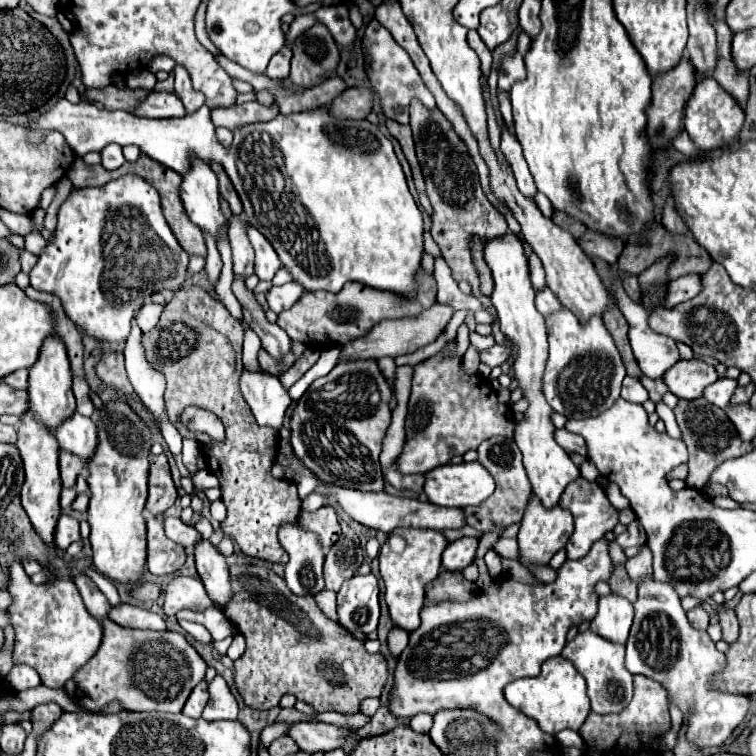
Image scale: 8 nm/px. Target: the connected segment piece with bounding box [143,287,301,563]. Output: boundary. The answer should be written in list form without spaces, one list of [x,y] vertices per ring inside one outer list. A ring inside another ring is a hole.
[[[181,287],[173,299],[165,305],[161,313],[159,325],[143,335],[143,345],[147,349],[147,357],[155,363],[157,369],[161,369],[167,377],[167,391],[165,391],[165,403],[169,411],[169,419],[179,427],[183,437],[197,439],[199,443],[209,443],[211,439],[207,433],[193,433],[187,429],[185,423],[181,423],[181,413],[185,407],[195,405],[203,407],[211,413],[215,413],[221,423],[225,425],[227,437],[223,443],[215,443],[211,453],[207,455],[207,469],[219,477],[219,485],[223,491],[223,503],[227,505],[227,519],[221,523],[227,537],[235,539],[239,549],[245,555],[269,561],[269,563],[287,563],[287,553],[277,541],[277,529],[283,521],[297,521],[301,513],[301,499],[297,495],[297,485],[287,479],[273,479],[271,467],[277,457],[279,449],[279,433],[271,427],[257,425],[249,405],[245,403],[241,391],[239,391],[239,377],[243,371],[241,363],[241,343],[243,343],[243,325],[231,317],[231,313],[225,309],[225,305],[217,299],[213,299],[205,289],[201,287]]]

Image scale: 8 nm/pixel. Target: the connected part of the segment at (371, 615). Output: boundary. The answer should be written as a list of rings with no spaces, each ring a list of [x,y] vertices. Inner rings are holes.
[[[355,575],[337,593],[339,623],[347,629],[371,633],[379,621],[379,585],[375,575]]]

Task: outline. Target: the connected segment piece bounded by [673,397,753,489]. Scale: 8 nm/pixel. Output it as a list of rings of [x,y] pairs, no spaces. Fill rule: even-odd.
[[[699,397],[693,401],[681,399],[673,411],[677,417],[679,429],[683,431],[683,441],[689,449],[687,485],[693,489],[703,489],[705,483],[709,481],[709,475],[713,473],[713,469],[719,467],[723,461],[745,455],[753,449],[753,443],[741,443],[741,437],[737,435],[737,429],[733,429],[733,423],[731,423],[731,433],[729,433],[729,417],[719,407],[715,407],[715,425],[713,425],[713,407],[709,407],[709,403],[705,403],[705,397]]]

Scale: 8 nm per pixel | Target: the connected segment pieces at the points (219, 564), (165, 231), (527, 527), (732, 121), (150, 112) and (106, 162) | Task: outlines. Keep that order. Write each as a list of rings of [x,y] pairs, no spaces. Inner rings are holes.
[[[211,541],[197,543],[193,547],[197,573],[211,597],[211,601],[219,603],[221,609],[227,607],[231,599],[231,587],[229,587],[229,567],[225,563],[225,557],[211,545]]]
[[[127,173],[103,187],[73,189],[59,207],[55,237],[39,255],[31,271],[31,287],[37,291],[59,295],[67,317],[97,341],[119,343],[129,337],[135,313],[157,291],[177,291],[187,277],[189,255],[177,243],[169,229],[155,187],[135,173]]]
[[[533,495],[529,501],[529,507],[525,509],[525,517],[521,521],[521,529],[517,533],[519,543],[519,561],[523,565],[547,565],[551,557],[563,549],[573,533],[573,517],[569,511],[561,509],[559,505],[553,509],[545,509],[541,501]]]
[[[707,77],[705,81],[697,83],[691,99],[687,101],[687,107],[685,107],[685,131],[689,133],[691,141],[701,149],[701,151],[719,151],[723,147],[731,147],[741,129],[743,129],[743,123],[745,123],[745,111],[741,109],[741,105],[729,95],[723,91],[723,87],[719,87],[719,83],[711,77]],[[711,123],[717,123],[719,129],[711,129],[713,125]]]
[[[151,91],[149,97],[141,101],[141,105],[135,109],[135,115],[163,119],[163,117],[185,117],[187,111],[175,93]]]
[[[115,143],[105,145],[105,151],[101,151],[101,165],[111,171],[111,169],[119,169],[123,163],[125,163],[125,157],[121,153],[121,147]]]

